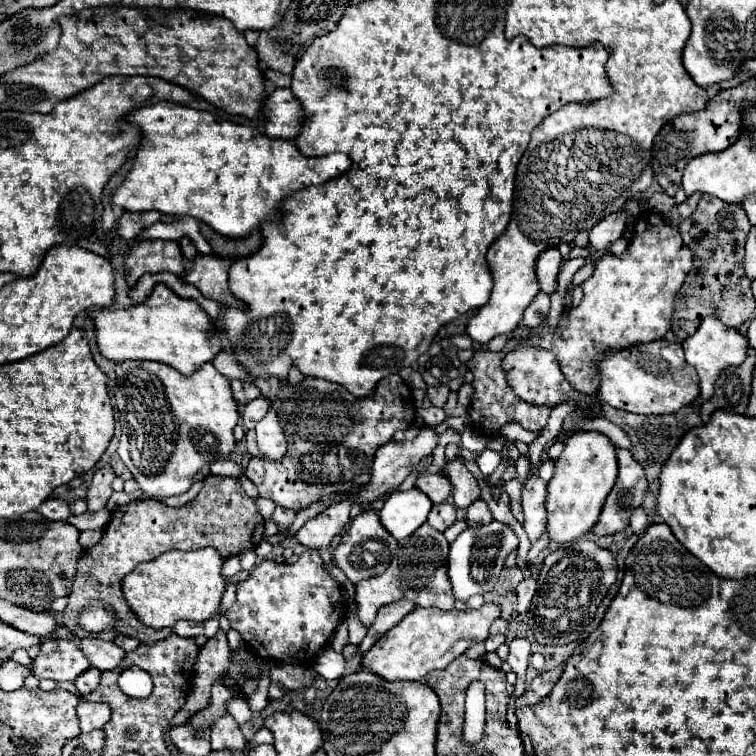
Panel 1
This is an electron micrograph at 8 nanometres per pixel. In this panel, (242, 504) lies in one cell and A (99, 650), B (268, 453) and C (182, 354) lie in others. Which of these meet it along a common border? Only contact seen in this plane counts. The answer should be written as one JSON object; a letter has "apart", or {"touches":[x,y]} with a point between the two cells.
{"A":{"touches":[90,637]},"B":"apart","C":"apart"}

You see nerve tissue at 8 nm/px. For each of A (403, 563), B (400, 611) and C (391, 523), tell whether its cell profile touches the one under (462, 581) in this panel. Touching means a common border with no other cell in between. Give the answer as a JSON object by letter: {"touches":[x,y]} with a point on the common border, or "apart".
{"A":{"touches":[448,572]},"B":"apart","C":"apart"}

